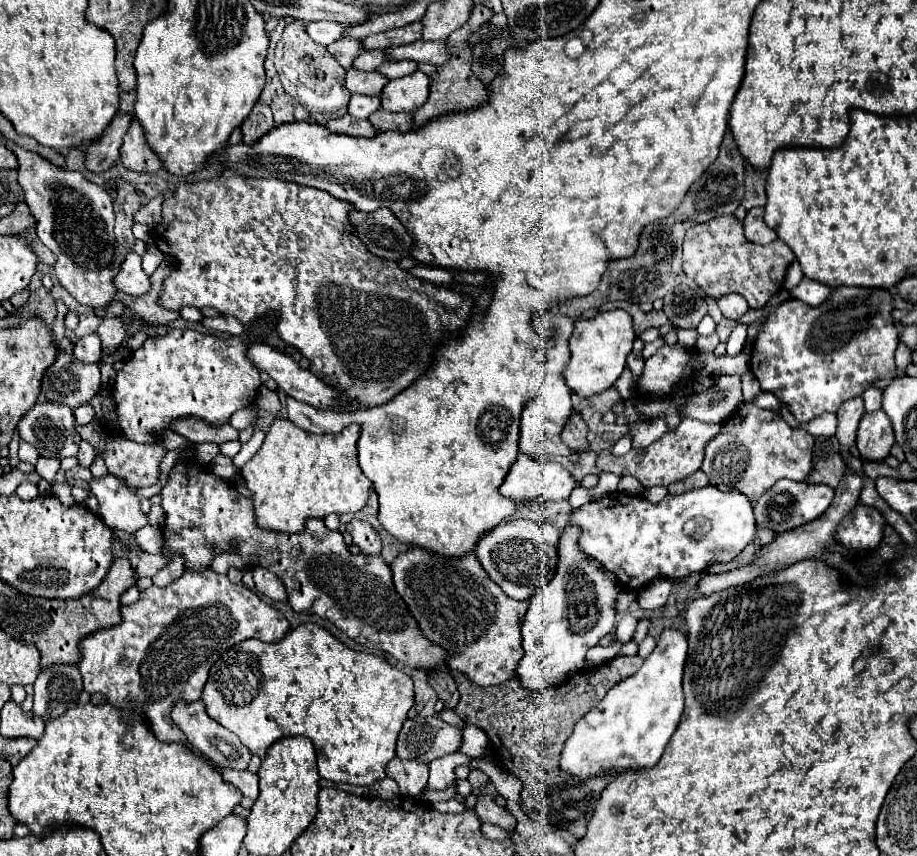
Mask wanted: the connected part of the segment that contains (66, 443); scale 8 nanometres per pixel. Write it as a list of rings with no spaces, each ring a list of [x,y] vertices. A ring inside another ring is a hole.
[[[54,401],[36,403],[18,423],[18,433],[24,441],[34,445],[42,457],[64,459],[64,457],[76,457],[78,455],[80,435],[78,435],[76,425],[74,425],[74,415],[72,415],[72,409],[62,405],[62,403],[54,403]]]

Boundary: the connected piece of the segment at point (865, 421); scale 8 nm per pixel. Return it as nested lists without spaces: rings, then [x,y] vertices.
[[[882,409],[864,413],[856,437],[856,447],[862,459],[882,461],[890,453],[892,445],[894,445],[894,433],[886,413]]]

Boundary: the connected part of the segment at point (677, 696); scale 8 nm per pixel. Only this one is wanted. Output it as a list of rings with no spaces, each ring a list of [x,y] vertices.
[[[666,627],[640,671],[614,685],[606,697],[578,721],[562,749],[560,767],[570,775],[592,777],[608,769],[620,773],[628,767],[656,765],[676,731],[684,709],[682,673],[686,651],[686,637],[678,629]]]

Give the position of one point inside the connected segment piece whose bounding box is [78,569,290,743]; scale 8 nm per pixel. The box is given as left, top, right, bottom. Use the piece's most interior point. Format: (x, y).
(162, 651)

